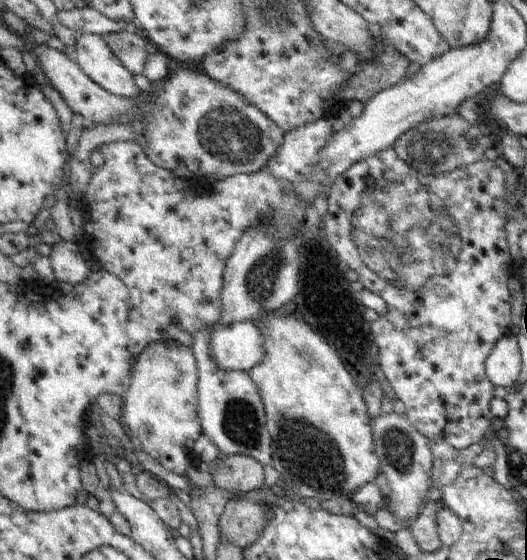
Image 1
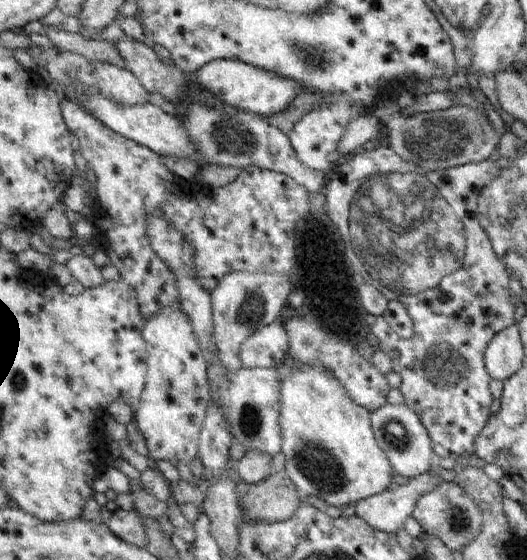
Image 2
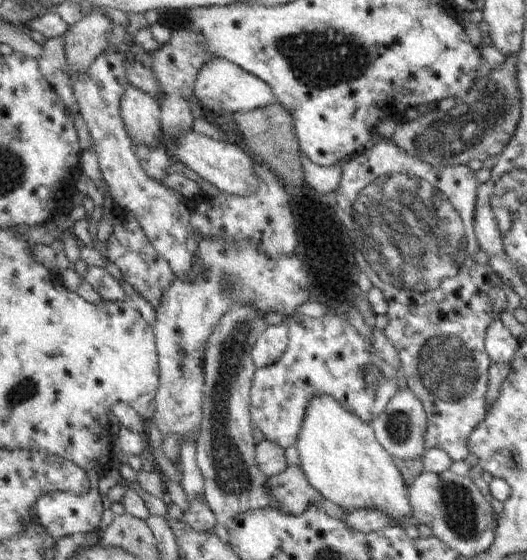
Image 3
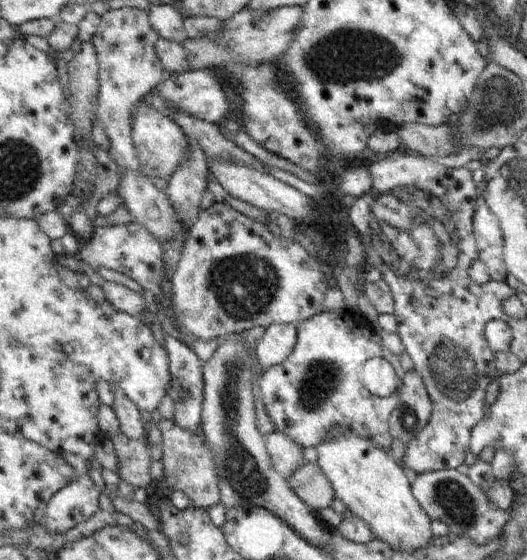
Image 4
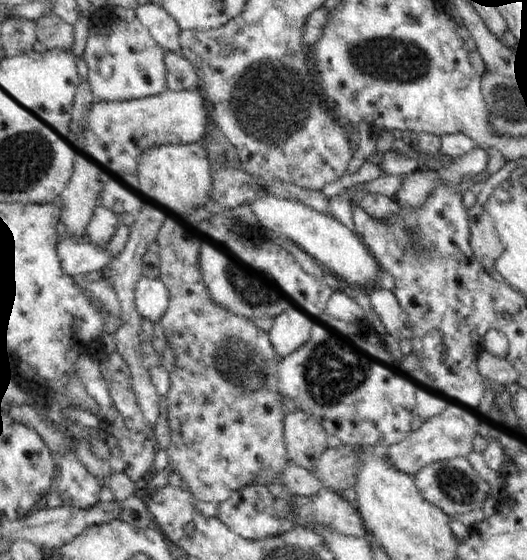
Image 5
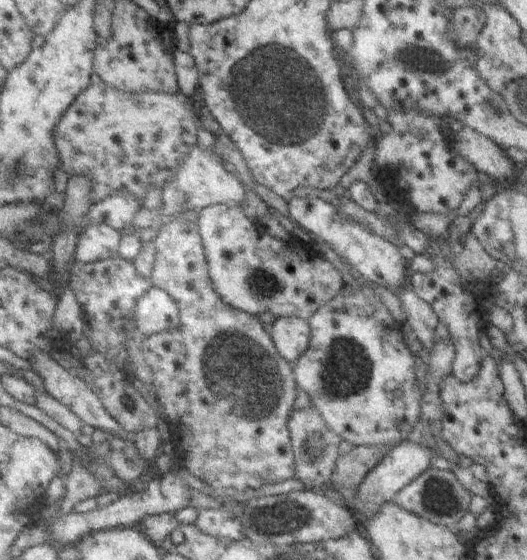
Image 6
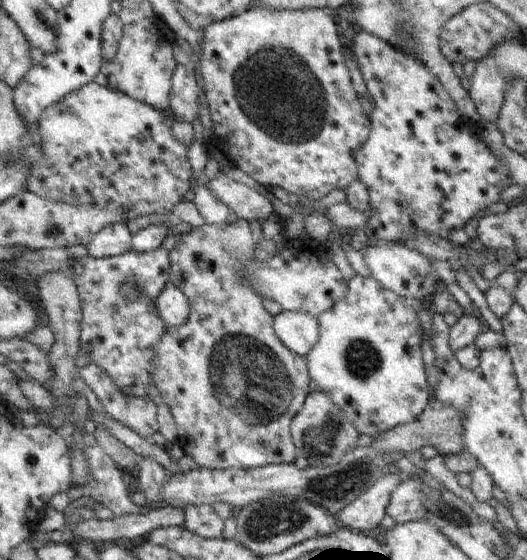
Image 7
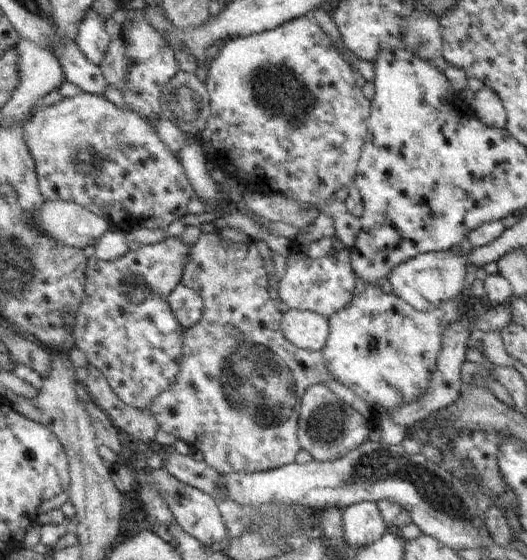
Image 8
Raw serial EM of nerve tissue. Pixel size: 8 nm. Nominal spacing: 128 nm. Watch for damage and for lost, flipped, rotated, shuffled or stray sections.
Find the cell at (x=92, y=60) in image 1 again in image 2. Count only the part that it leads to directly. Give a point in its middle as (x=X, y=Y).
(x=124, y=88)

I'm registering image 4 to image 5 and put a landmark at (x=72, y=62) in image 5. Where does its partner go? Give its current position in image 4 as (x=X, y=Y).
(x=76, y=55)

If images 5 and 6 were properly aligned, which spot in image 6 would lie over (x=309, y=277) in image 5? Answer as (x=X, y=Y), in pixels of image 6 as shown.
(x=317, y=265)

